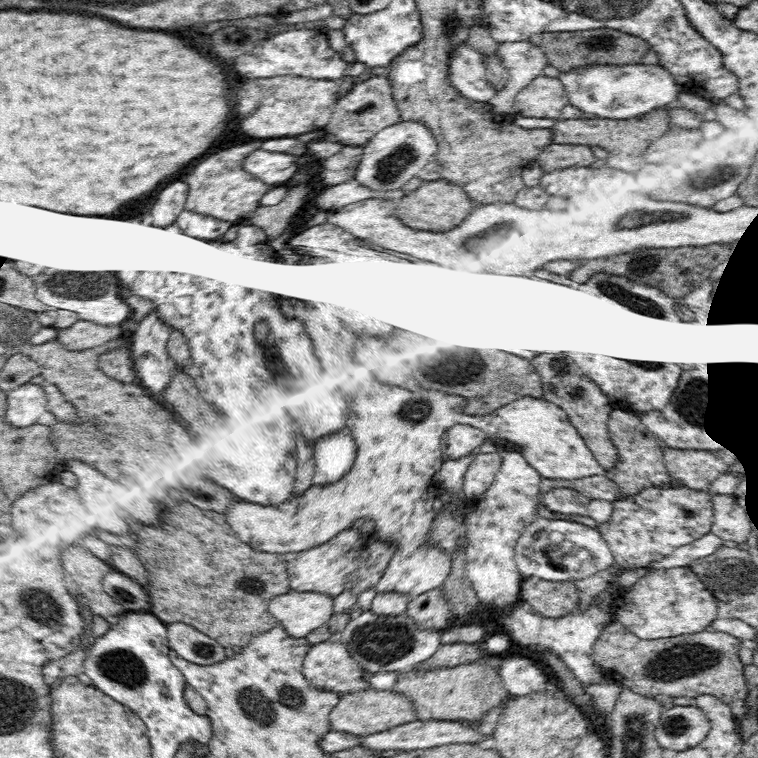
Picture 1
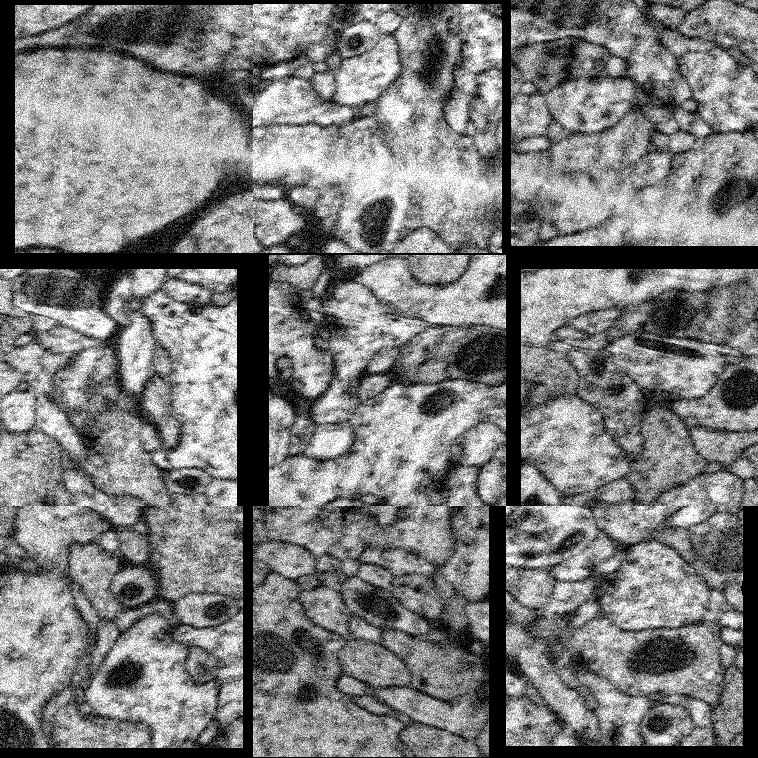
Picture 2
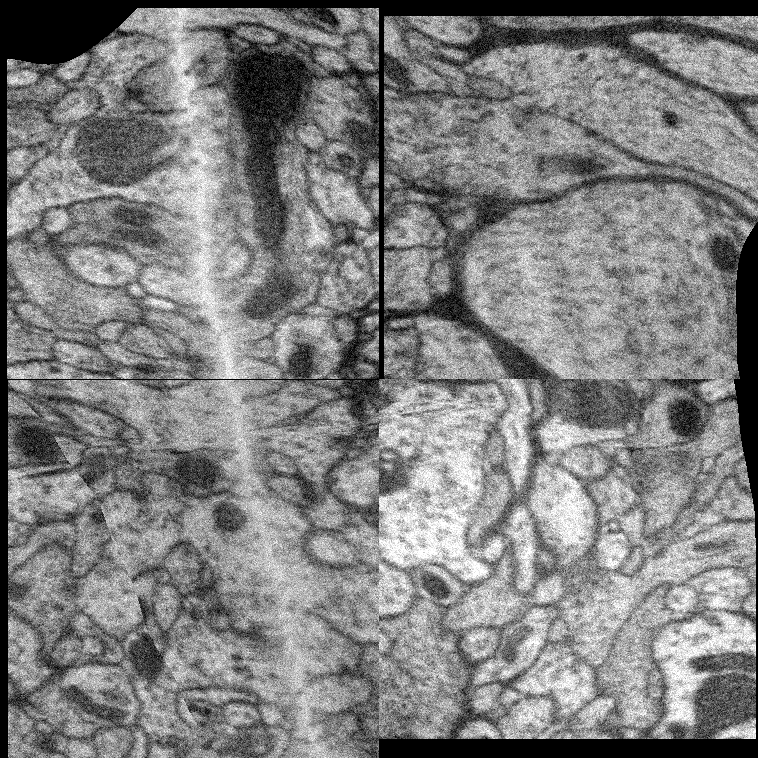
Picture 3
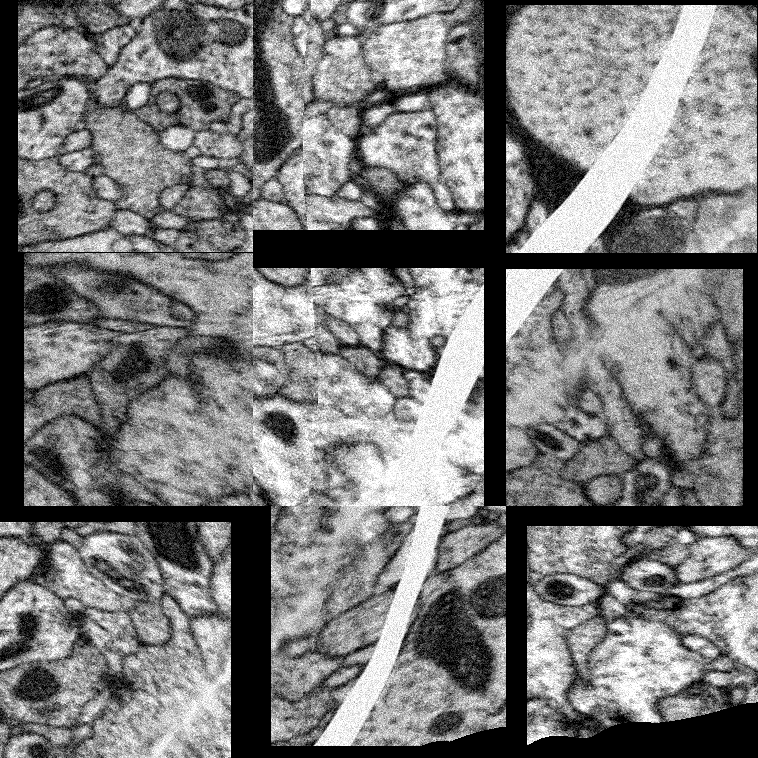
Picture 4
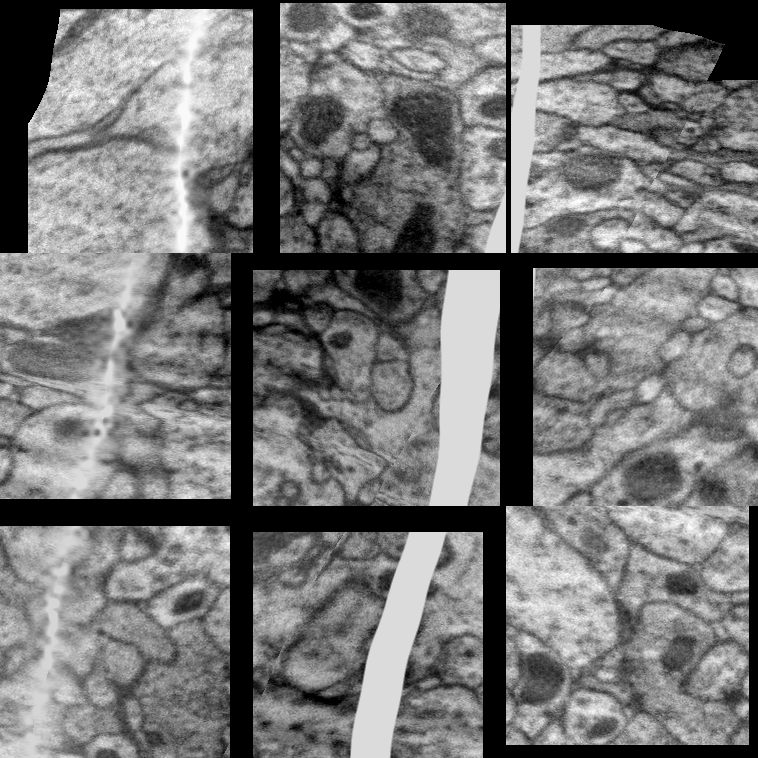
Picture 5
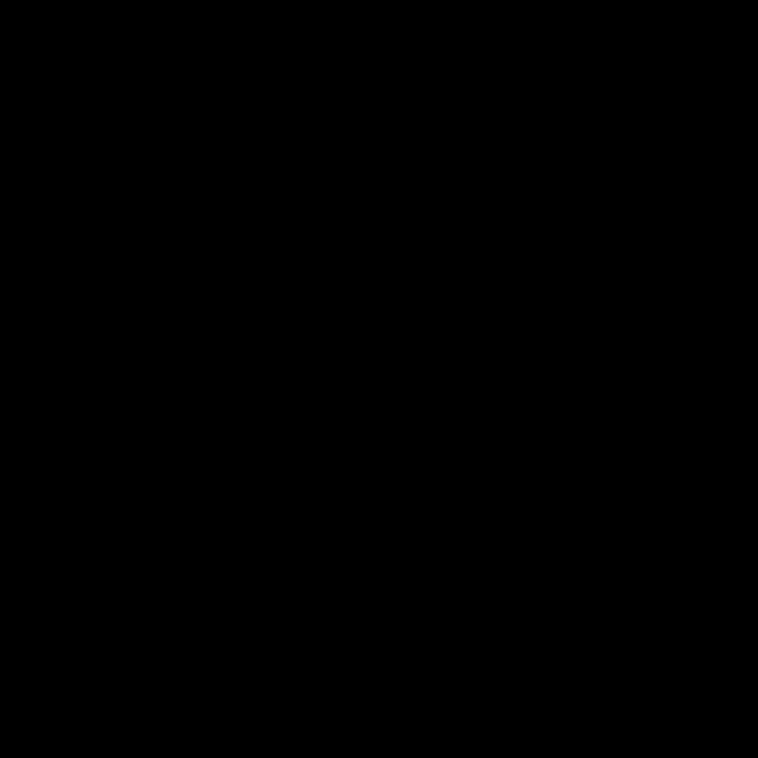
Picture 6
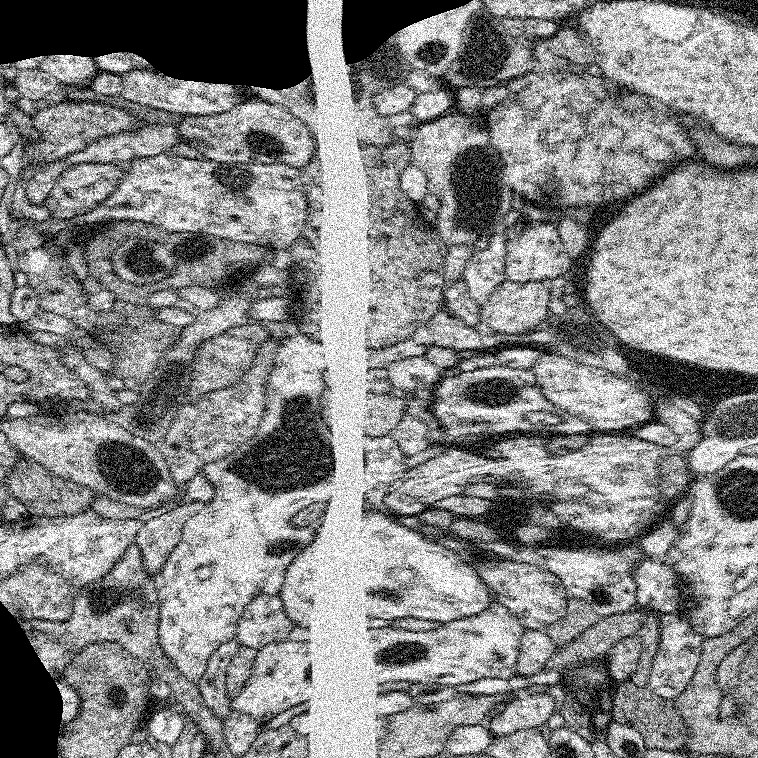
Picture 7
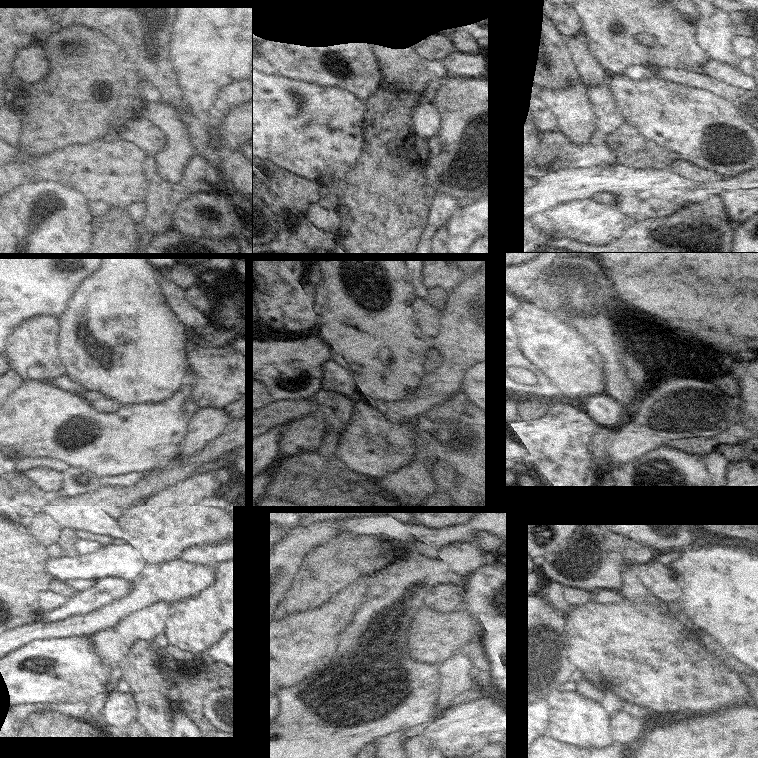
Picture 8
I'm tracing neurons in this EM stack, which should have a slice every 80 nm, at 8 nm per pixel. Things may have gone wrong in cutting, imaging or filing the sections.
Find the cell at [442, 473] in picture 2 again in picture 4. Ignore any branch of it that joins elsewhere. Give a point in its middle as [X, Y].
[202, 435]

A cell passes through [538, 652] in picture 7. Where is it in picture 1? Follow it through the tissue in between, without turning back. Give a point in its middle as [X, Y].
[302, 615]

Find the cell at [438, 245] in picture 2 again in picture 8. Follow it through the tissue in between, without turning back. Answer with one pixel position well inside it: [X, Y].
[438, 638]

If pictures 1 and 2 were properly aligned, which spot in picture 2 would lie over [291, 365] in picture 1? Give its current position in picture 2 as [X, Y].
[302, 384]

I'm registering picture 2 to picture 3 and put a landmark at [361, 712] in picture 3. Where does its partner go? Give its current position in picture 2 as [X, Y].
[259, 565]

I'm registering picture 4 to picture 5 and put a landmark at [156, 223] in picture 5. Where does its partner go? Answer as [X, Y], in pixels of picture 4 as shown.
[577, 49]

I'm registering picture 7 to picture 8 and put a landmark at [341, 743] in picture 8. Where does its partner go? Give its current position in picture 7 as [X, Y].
[284, 508]

